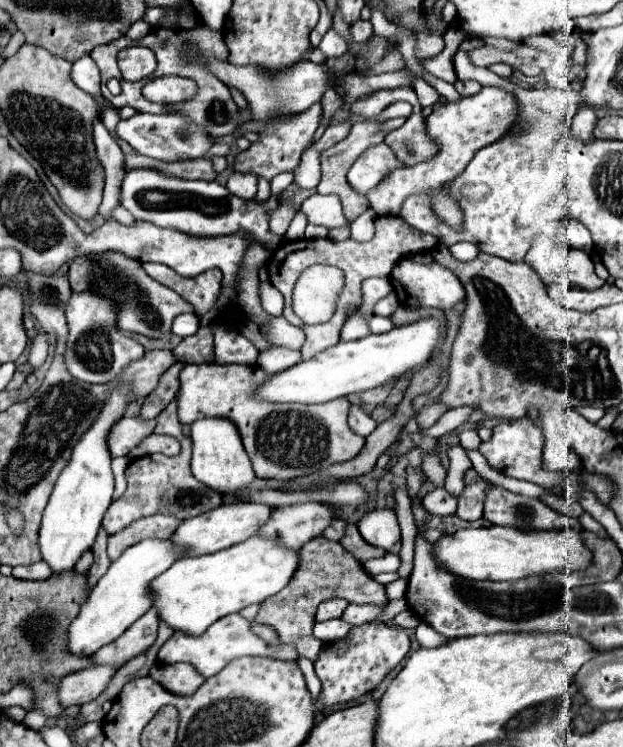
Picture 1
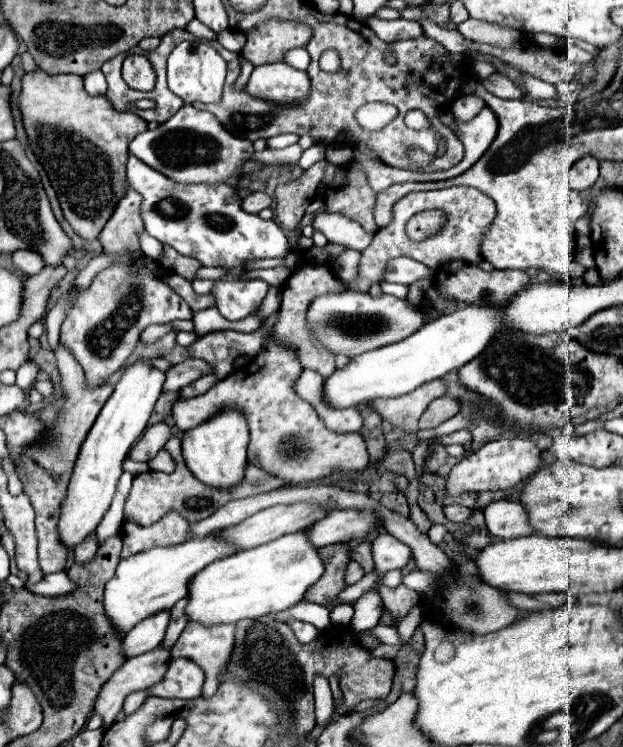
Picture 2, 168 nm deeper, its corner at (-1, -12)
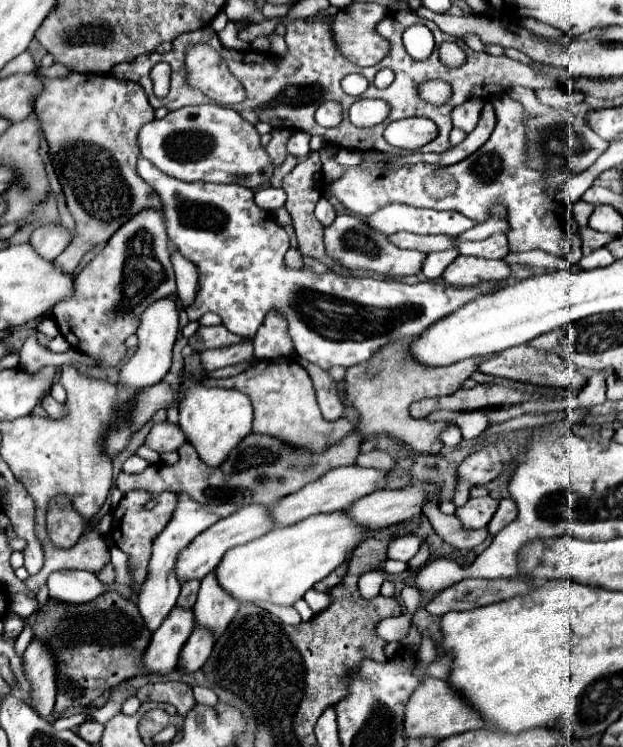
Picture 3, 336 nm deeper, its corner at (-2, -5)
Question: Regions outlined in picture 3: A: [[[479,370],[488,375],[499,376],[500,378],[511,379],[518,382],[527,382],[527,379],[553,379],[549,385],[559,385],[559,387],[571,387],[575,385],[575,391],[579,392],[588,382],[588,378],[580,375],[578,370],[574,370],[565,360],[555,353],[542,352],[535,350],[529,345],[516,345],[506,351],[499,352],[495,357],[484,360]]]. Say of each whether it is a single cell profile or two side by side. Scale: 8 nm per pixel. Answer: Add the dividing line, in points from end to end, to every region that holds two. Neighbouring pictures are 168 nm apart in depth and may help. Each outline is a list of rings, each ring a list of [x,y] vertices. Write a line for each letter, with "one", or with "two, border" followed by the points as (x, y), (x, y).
A: one

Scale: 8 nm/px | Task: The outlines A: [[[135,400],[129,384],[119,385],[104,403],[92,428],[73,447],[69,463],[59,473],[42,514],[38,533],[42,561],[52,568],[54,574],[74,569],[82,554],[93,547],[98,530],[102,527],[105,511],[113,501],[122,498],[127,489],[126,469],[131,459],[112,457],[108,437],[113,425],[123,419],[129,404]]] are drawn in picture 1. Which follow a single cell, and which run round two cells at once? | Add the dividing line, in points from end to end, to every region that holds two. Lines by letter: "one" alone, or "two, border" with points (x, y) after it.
A: two, border (112, 457), (111, 469), (114, 484), (111, 497), (113, 500)

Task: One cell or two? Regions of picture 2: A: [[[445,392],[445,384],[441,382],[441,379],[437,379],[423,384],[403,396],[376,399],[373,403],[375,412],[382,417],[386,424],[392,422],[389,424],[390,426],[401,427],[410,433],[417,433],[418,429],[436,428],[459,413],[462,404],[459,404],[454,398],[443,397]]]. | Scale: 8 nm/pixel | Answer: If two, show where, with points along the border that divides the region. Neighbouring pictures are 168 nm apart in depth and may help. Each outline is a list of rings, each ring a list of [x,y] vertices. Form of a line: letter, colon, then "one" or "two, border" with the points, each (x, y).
A: two, border (442, 397), (436, 397), (421, 413), (418, 418), (419, 428)

